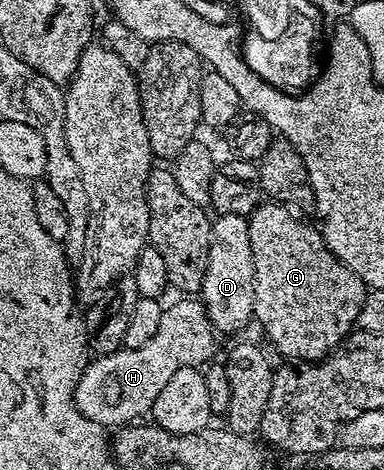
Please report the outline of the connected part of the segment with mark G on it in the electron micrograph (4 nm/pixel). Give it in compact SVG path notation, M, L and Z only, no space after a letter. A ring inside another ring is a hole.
M259 205L248 218L254 269L254 318L270 337L271 344L286 357L283 359L313 364L333 354L351 337L350 329L355 329L368 290L328 249L315 227L313 230L297 222L282 207L285 205L270 205L274 206Z

